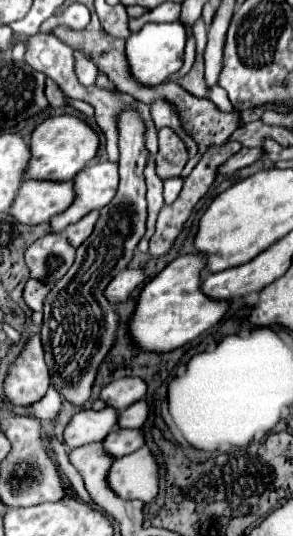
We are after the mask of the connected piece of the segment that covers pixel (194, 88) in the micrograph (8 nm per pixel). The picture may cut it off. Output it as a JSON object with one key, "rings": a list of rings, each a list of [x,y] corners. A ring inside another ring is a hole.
{"rings":[[[197,54],[195,58],[195,64],[193,68],[189,70],[189,74],[181,76],[177,82],[183,86],[183,90],[189,90],[189,94],[197,96],[197,98],[207,98],[207,84],[205,84],[205,78],[203,78],[203,70],[205,70],[205,64],[203,64],[203,56]]]}

